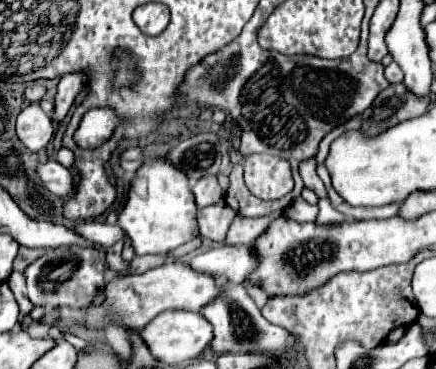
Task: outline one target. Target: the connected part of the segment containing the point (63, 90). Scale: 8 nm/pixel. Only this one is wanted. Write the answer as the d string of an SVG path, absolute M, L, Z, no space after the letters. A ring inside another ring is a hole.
M65 74L59 80L55 102L53 102L55 104L55 108L53 108L53 122L61 122L67 116L75 96L79 94L79 90L83 86L87 86L87 76L83 76L83 74Z

